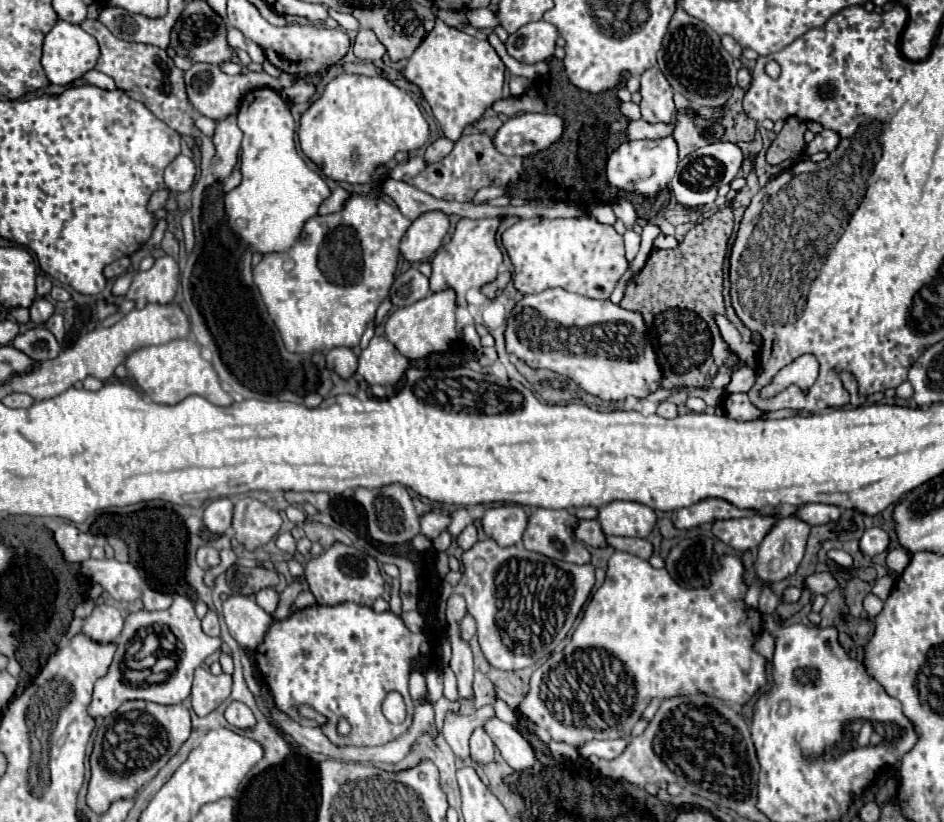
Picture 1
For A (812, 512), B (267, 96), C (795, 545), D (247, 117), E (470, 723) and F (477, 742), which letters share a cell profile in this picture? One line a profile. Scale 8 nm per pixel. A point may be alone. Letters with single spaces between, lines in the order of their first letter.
A
B D
C
E
F

